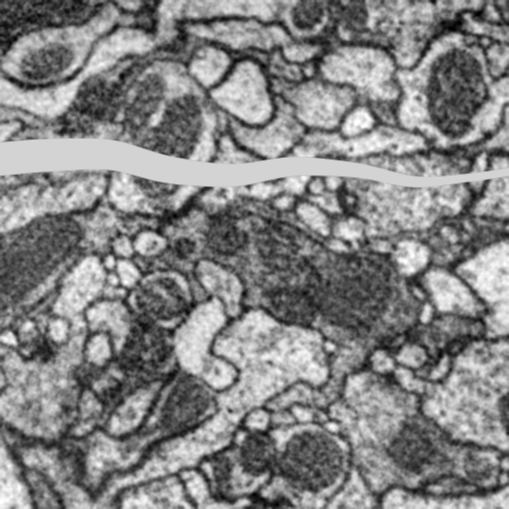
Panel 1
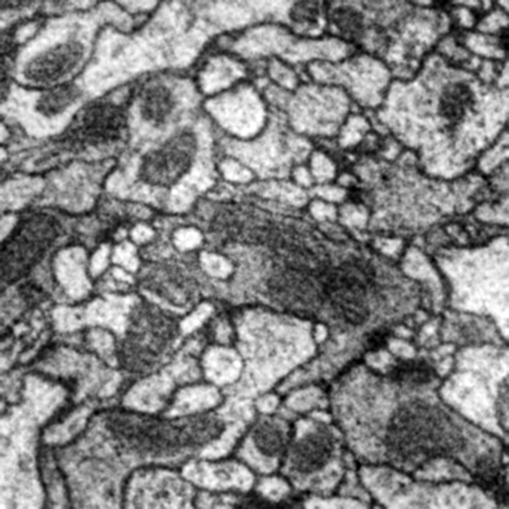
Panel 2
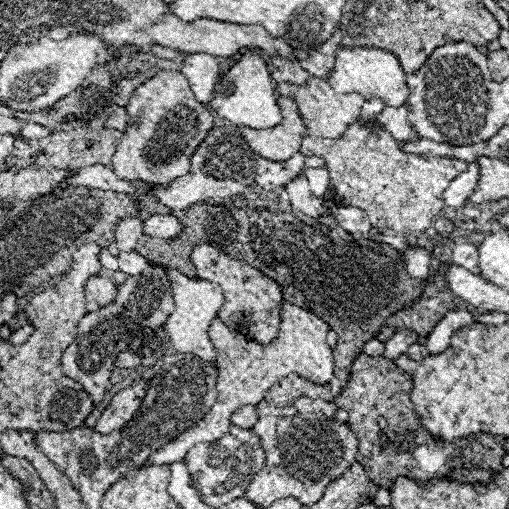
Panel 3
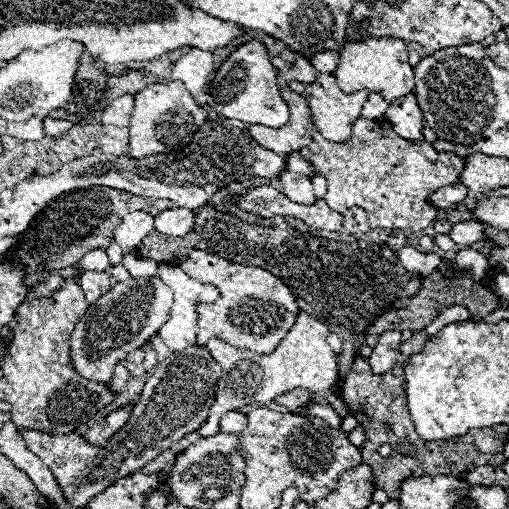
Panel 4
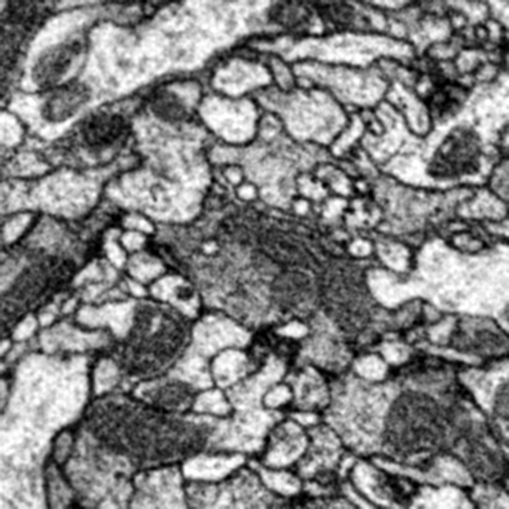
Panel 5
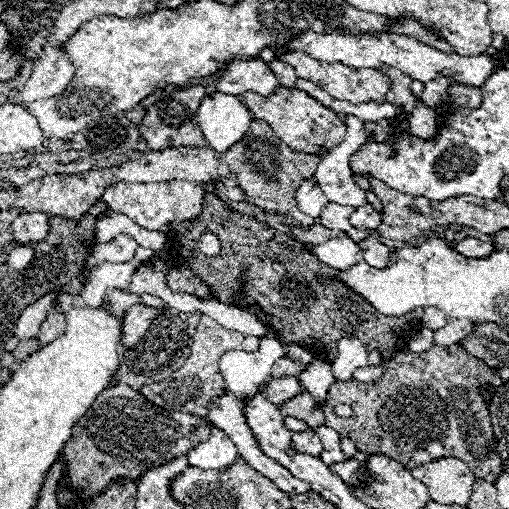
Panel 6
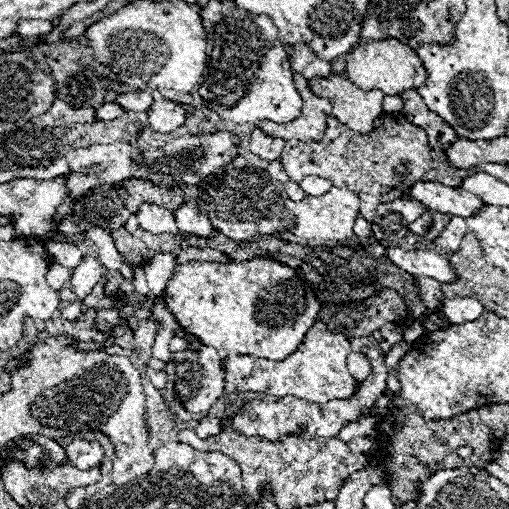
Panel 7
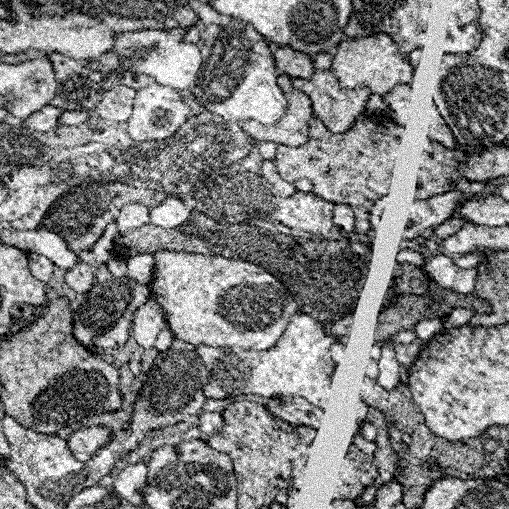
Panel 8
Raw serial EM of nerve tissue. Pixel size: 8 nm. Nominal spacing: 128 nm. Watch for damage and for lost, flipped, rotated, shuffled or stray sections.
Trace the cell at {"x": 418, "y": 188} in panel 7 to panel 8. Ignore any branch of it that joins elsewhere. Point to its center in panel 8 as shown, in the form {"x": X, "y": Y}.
{"x": 492, "y": 212}

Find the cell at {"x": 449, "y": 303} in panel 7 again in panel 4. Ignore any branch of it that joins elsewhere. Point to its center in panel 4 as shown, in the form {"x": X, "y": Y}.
{"x": 455, "y": 314}

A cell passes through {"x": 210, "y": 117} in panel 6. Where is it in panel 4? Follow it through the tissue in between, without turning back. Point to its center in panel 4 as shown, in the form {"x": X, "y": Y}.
{"x": 246, "y": 88}

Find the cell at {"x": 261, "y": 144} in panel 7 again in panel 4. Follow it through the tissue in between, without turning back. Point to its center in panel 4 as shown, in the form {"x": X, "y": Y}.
{"x": 296, "y": 164}

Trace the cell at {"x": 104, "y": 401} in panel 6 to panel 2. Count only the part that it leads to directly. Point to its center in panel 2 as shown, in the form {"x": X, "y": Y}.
{"x": 117, "y": 442}

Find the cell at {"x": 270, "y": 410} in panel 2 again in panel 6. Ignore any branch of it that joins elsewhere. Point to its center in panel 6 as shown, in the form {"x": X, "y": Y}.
{"x": 278, "y": 391}

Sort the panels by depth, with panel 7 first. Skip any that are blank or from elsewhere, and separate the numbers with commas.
7, 8, 4, 3, 1, 2, 5, 6

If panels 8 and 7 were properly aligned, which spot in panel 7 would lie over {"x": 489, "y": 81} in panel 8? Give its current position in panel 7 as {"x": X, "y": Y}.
{"x": 481, "y": 78}

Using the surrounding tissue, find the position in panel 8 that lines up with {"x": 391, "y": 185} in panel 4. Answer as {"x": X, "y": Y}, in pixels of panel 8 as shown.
{"x": 380, "y": 181}

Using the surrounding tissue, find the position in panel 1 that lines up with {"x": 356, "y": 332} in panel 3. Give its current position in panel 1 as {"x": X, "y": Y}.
{"x": 355, "y": 348}

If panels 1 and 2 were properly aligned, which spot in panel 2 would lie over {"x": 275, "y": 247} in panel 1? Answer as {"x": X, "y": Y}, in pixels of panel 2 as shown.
{"x": 276, "y": 234}

